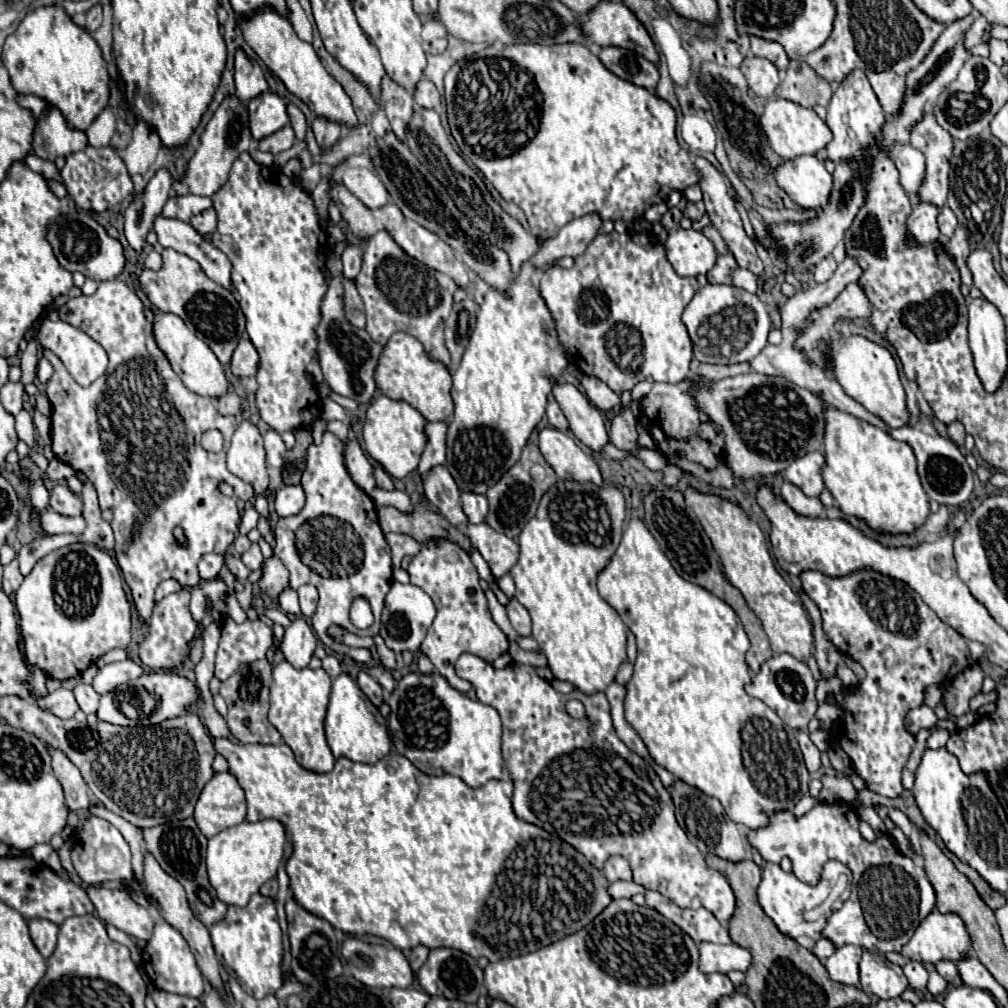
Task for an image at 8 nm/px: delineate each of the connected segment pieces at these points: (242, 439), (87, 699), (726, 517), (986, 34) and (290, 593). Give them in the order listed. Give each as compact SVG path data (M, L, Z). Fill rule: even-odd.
M244 419L240 421L230 449L228 449L228 469L250 483L256 493L266 493L268 489L268 471L266 471L266 451L258 427Z
M80 681L72 691L74 691L74 697L76 697L76 701L78 701L80 709L82 709L86 715L96 713L100 695L98 695L90 685L86 685L86 683L82 683L82 681Z
M688 489L684 497L686 497L686 505L694 509L716 553L720 555L726 579L744 595L748 607L762 621L772 651L776 655L790 653L792 657L806 663L814 647L814 629L812 629L810 615L802 607L800 597L790 589L790 585L776 571L766 545L766 537L760 531L760 527L752 519L748 519L748 515L738 505L724 501L716 495L702 495Z
M973 10L974 22L970 29L966 29L966 37L964 37L964 45L970 51L974 45L984 43L990 39L990 23L982 17L977 11Z
M284 589L282 593L280 593L280 607L282 607L282 611L284 613L288 613L288 615L294 615L294 617L298 617L300 615L300 605L298 605L298 595L296 595L296 591L294 589Z

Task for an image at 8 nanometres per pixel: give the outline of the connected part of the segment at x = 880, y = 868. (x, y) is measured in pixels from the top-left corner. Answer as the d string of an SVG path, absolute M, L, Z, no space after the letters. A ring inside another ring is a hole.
M818 803L806 815L796 819L790 811L776 813L766 829L750 831L748 841L760 851L766 861L780 861L788 857L792 861L792 873L816 885L820 881L822 865L830 859L844 863L852 871L852 895L842 909L834 911L826 921L822 937L842 947L846 943L864 947L870 953L902 951L902 947L914 935L914 929L936 909L936 893L922 867L902 855L890 835L882 835L876 841L866 841L858 831L858 815L852 805L846 803Z

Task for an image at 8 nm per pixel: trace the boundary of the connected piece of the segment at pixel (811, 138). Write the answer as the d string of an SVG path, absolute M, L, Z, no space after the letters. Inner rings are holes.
M774 99L766 105L762 115L762 127L768 135L772 149L786 161L800 155L816 155L818 151L826 149L826 145L832 141L828 125L814 113L814 109L804 109L786 99Z

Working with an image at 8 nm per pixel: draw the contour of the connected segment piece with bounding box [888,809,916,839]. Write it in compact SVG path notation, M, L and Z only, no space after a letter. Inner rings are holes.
M890 809L888 817L894 821L894 825L896 825L896 827L900 827L900 829L906 833L906 837L908 837L908 839L912 839L912 837L916 835L916 827L908 821L908 817L906 817L902 811L898 811L898 809Z

